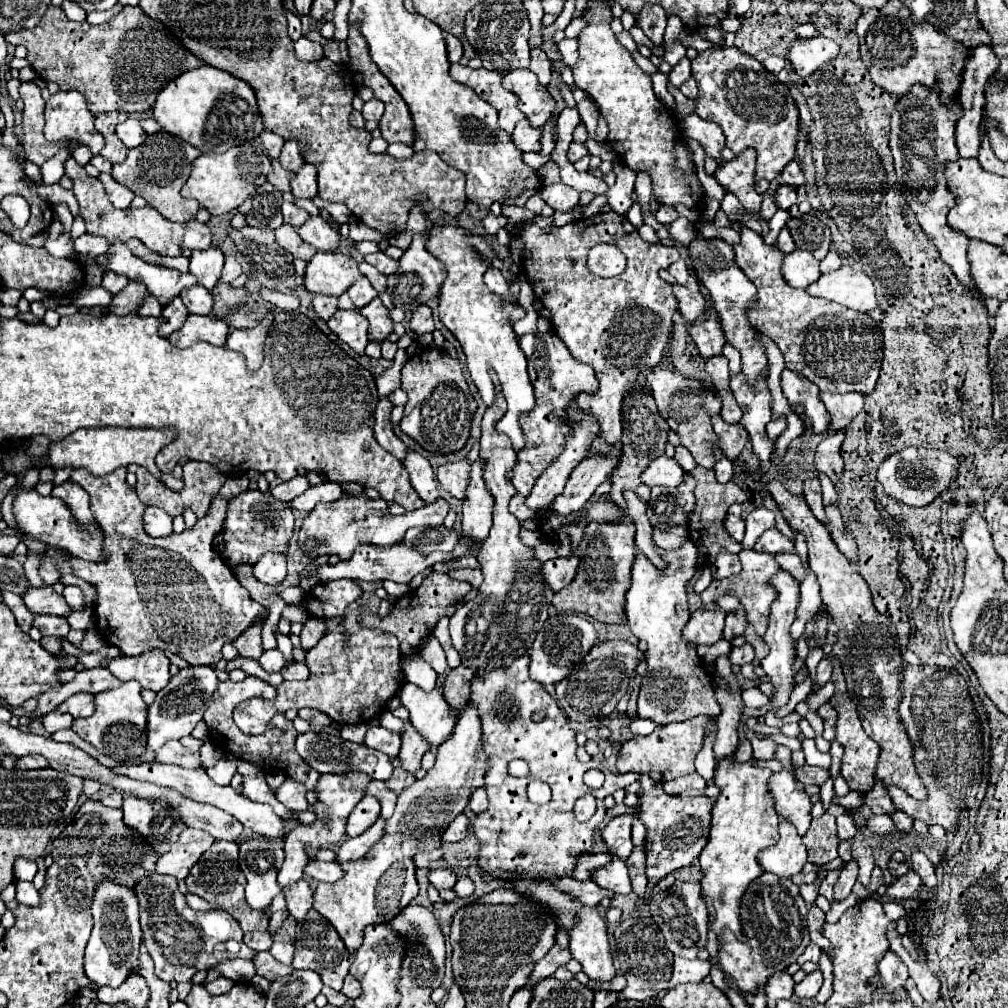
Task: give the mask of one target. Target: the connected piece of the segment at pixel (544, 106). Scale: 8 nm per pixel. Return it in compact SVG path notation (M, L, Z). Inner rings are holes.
M514 70L502 78L502 84L508 92L514 92L520 98L518 108L533 127L542 127L550 119L556 102L550 92L540 86L534 72Z

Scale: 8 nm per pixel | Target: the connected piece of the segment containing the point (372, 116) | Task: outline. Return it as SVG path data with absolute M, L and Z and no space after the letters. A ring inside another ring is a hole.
M372 98L372 100L368 100L364 106L362 106L362 116L364 116L364 120L380 120L382 118L382 112L384 112L384 104L378 100L378 98Z

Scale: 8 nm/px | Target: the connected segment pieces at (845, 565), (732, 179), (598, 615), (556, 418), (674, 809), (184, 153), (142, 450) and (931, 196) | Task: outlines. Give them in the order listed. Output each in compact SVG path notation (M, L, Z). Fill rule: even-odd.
M772 480L766 484L768 492L776 500L778 508L782 510L786 522L792 530L800 530L806 534L808 544L808 560L810 570L816 574L820 582L820 594L826 612L830 612L836 628L838 628L838 642L834 644L834 656L840 660L842 672L848 682L850 698L856 702L864 732L880 744L880 758L876 766L876 784L870 792L864 794L864 804L874 814L894 814L896 808L892 806L892 798L888 794L888 786L898 786L910 796L918 800L928 800L928 790L922 784L916 766L914 766L914 746L908 740L908 734L898 718L898 706L902 702L902 650L898 644L894 624L882 616L874 604L872 594L866 580L858 574L856 566L852 566L844 554L834 544L828 528L816 520L812 510L804 500L790 494L780 480Z
M746 150L734 162L726 162L716 170L718 184L732 192L748 212L758 214L762 196L754 190L754 152Z
M628 512L616 522L588 522L576 550L576 556L580 558L576 578L554 594L554 608L592 616L604 624L624 624L624 594L630 588L630 570L636 558L634 534L634 518Z
M538 332L538 334L526 334L520 338L520 348L528 358L528 374L530 382L534 382L534 398L536 406L520 414L520 428L526 436L526 446L518 452L518 464L514 468L514 478L512 484L518 494L528 496L536 478L556 462L556 458L562 454L566 438L572 434L572 422L568 418L568 404L580 394L596 394L598 392L598 380L594 374L594 368L588 364L578 362L566 344L552 332ZM574 362L574 366L570 366Z
M642 776L640 784L644 796L642 796L642 812L638 816L648 828L646 842L644 842L646 876L648 880L662 880L670 872L676 872L684 866L692 866L692 862L700 856L702 848L708 842L710 818L712 818L710 810L714 800L708 796L680 798L680 796L664 794L662 784L656 784L650 776Z
M158 132L148 136L146 142L140 144L138 148L128 150L126 160L122 164L112 166L112 178L118 184L130 188L136 196L142 196L148 202L148 206L156 208L170 222L188 222L196 218L196 212L200 206L196 200L182 198L180 188L186 184L190 176L190 166L198 156L200 152L188 142L168 132Z
M84 428L78 430L74 434L70 434L66 440L62 442L52 442L50 450L48 450L48 460L50 466L54 470L58 468L88 468L90 472L94 472L94 476L106 476L110 472L114 472L120 466L128 466L128 464L138 464L148 468L152 475L160 480L161 472L155 463L155 457L164 446L168 446L174 438L176 438L176 430L174 428Z
M914 84L910 92L896 102L896 108L892 112L890 150L894 156L894 168L896 168L900 190L906 202L910 204L910 208L914 210L922 230L936 244L942 260L952 268L958 282L966 290L976 292L976 286L968 270L968 260L966 260L970 238L966 238L962 232L952 230L946 222L946 214L954 206L954 194L946 188L944 166L948 160L958 158L954 130L960 118L962 118L962 106L958 100L944 104L940 102L940 92L936 88Z

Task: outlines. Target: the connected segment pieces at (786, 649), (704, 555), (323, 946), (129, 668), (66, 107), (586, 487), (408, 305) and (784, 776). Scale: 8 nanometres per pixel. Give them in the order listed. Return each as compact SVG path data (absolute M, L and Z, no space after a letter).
M786 570L776 572L770 582L772 582L774 590L778 592L778 598L770 606L768 630L764 634L764 640L770 644L770 654L762 660L762 670L766 672L766 676L776 686L776 692L774 692L774 698L772 698L772 710L778 710L780 706L784 706L788 702L788 696L790 696L790 692L794 688L794 670L792 670L792 664L794 664L796 652L792 648L792 640L788 636L788 630L790 630L792 622L796 620L796 608L798 608L798 602L800 602L800 582L794 576L790 576L790 572L786 572Z
M696 466L692 472L690 472L696 480L696 508L694 512L690 514L690 528L688 528L688 534L690 534L690 540L698 546L700 550L700 570L706 568L706 564L710 560L714 560L718 556L720 550L730 550L730 552L740 552L742 546L732 540L726 530L724 530L724 518L728 514L728 508L732 504L742 504L748 500L746 492L742 488L738 488L734 482L728 482L728 484L720 484L714 476L714 470L708 470L708 468L702 468L702 466Z
M314 908L308 912L308 916L302 922L298 922L294 948L296 948L296 952L294 952L292 968L318 972L326 986L330 986L336 992L340 992L342 982L344 982L344 978L348 974L348 968L350 968L350 954L346 952L346 946L342 944L340 936L332 928L332 924L326 918L322 918Z
M162 650L144 652L140 656L118 656L106 666L120 680L138 680L144 688L160 692L170 682L170 660Z
M58 92L46 102L46 126L44 136L48 142L76 142L78 146L88 146L92 154L98 154L103 148L104 137L94 128L94 114L86 108L86 98L80 92Z
M614 448L610 456L586 456L570 474L566 488L556 500L550 504L550 510L558 516L568 516L572 512L582 510L582 506L590 500L594 490L608 478L614 462L618 462L620 448Z
M426 232L422 234L414 234L414 240L412 240L412 246L408 250L404 250L404 256L400 258L400 270L396 274L392 274L388 278L388 296L392 298L394 306L396 308L402 308L406 312L414 312L418 306L426 304L428 300L432 298L438 298L440 296L440 288L444 284L444 278L446 278L446 268L440 260L436 260L426 248L428 236Z
M778 746L776 750L776 760L784 764L782 772L772 774L770 778L770 794L776 800L776 812L792 822L798 830L800 836L804 836L810 828L810 808L812 802L808 794L804 792L804 784L800 784L794 774L792 774L792 764L790 764L790 750L786 746Z

